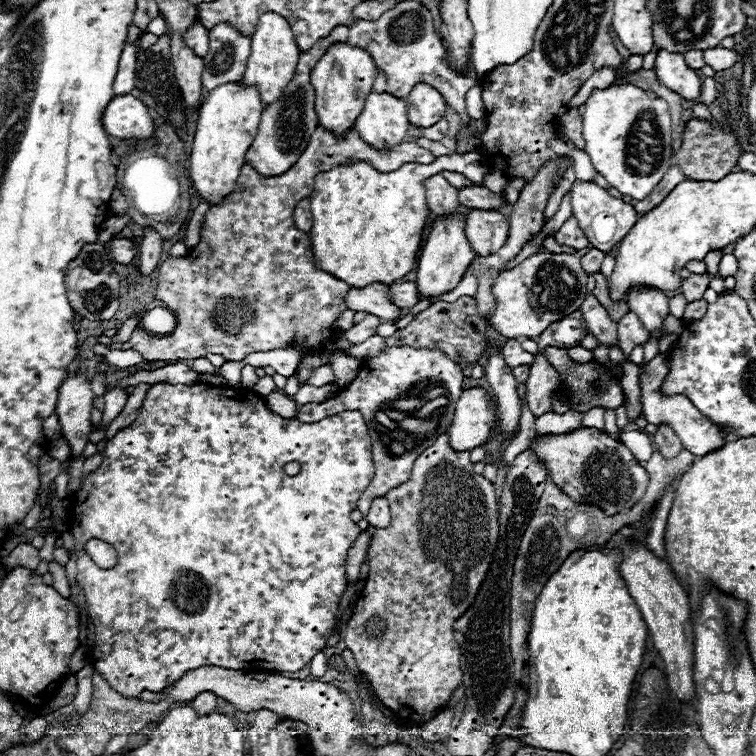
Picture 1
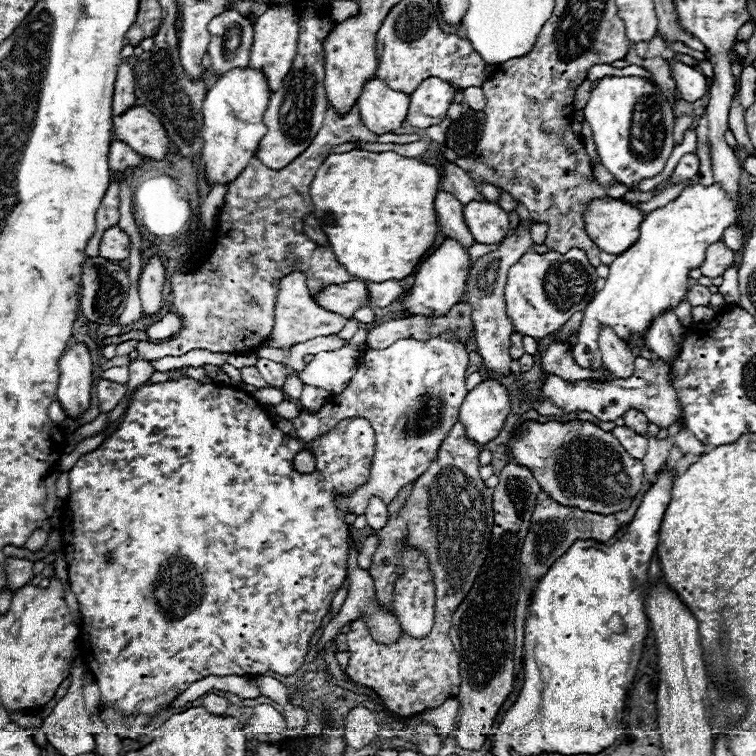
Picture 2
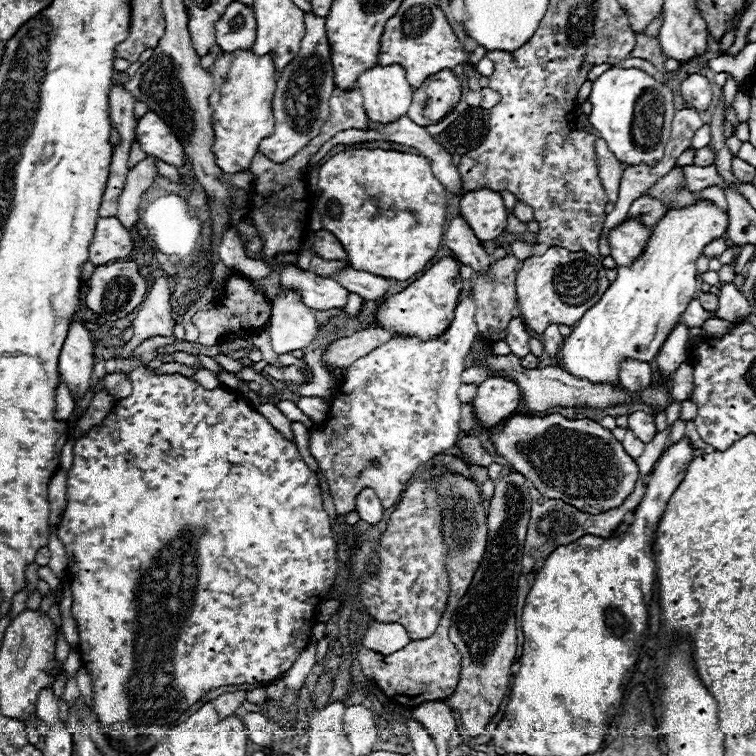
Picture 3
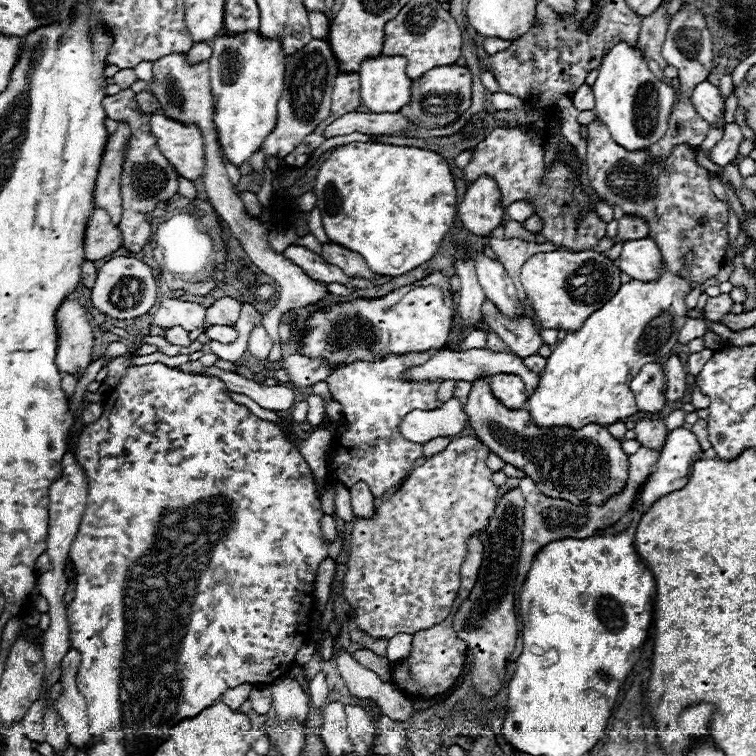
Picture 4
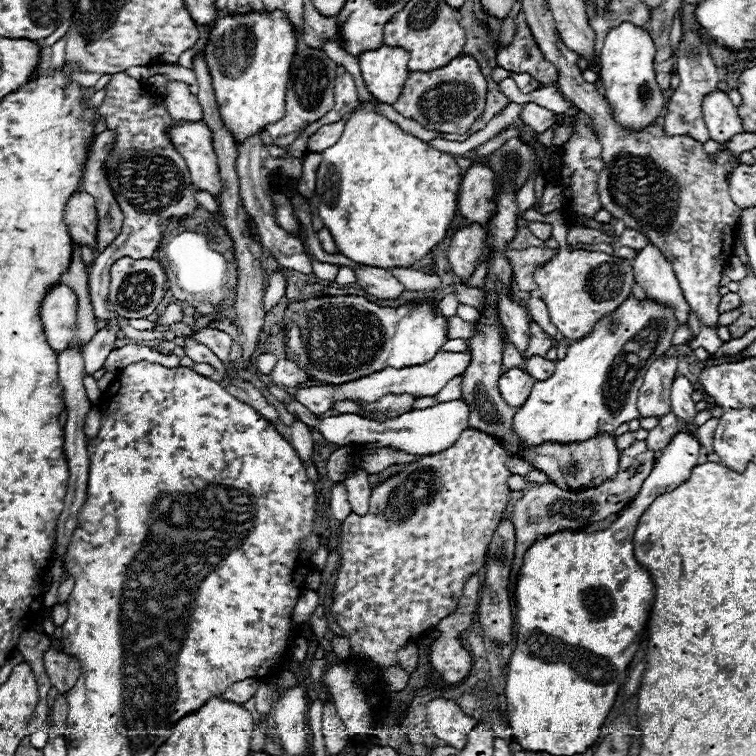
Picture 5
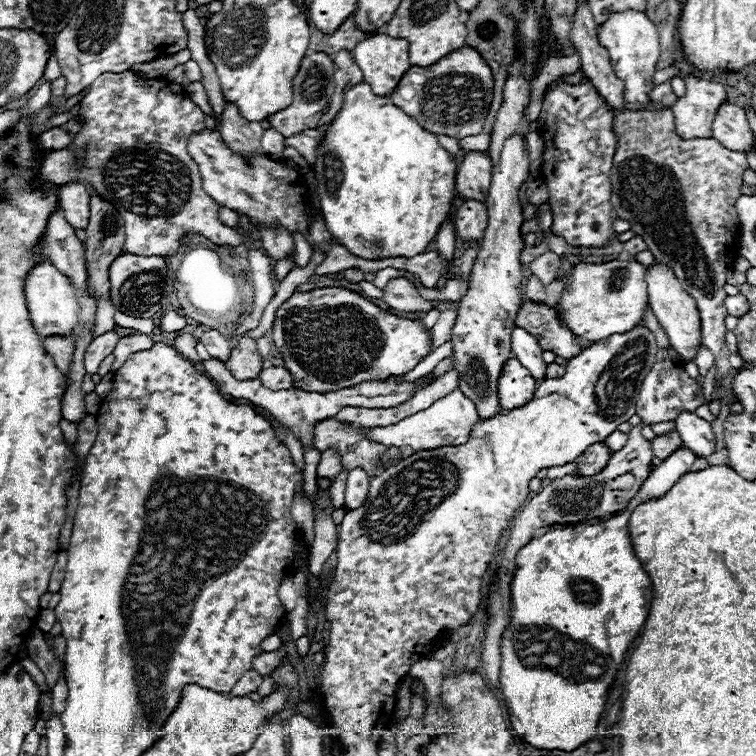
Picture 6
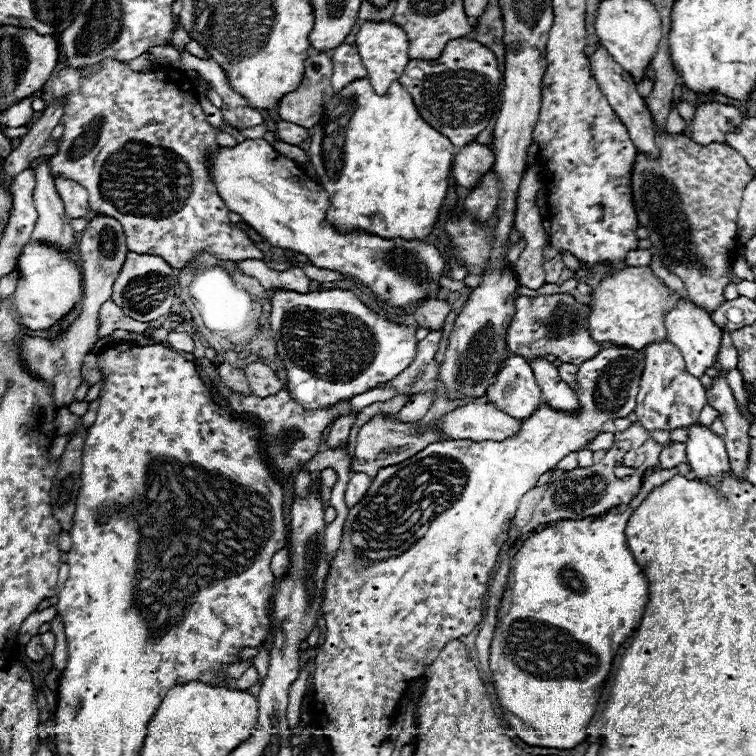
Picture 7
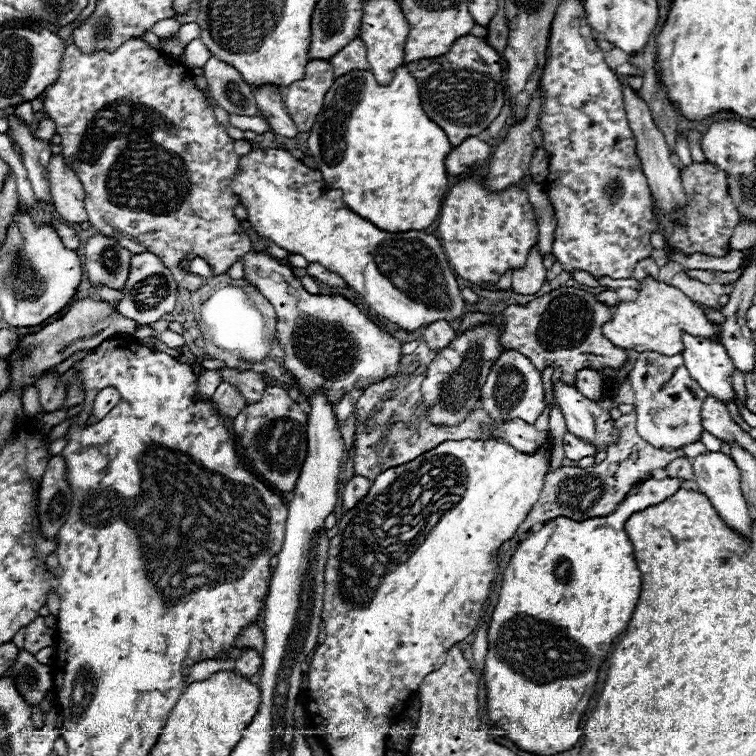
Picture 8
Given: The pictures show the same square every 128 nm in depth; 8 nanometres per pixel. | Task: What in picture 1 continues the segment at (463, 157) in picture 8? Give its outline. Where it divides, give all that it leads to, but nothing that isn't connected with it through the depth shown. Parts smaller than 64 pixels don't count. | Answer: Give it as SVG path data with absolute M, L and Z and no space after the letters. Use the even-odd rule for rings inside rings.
M474 208L470 214L466 214L466 238L470 242L470 246L474 248L474 252L478 256L488 256L492 252L496 252L498 248L502 248L506 244L508 238L508 218L494 210L494 212L486 212L486 210L478 210Z

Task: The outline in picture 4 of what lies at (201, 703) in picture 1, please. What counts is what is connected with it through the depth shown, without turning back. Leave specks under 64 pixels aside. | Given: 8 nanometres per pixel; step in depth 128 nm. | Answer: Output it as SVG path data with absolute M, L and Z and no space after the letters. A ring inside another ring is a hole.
M240 684L236 688L228 688L220 696L220 702L224 702L232 710L238 710L250 698L250 690L252 690L252 684Z

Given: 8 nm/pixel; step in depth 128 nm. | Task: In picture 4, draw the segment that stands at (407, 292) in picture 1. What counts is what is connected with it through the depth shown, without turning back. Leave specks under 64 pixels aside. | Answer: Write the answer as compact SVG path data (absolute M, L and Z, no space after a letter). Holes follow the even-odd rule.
M288 246L282 252L290 262L298 264L310 278L314 280L322 280L322 282L338 282L338 284L348 284L352 278L348 278L338 266L332 266L328 262L324 262L318 254L306 250L300 250L300 246Z

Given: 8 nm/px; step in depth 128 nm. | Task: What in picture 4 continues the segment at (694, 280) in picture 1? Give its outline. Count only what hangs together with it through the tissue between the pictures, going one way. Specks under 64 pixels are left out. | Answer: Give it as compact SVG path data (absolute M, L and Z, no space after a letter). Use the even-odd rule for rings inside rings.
M720 294L716 298L708 298L706 302L706 308L704 308L704 314L708 320L712 322L720 322L732 308L732 298L730 294Z

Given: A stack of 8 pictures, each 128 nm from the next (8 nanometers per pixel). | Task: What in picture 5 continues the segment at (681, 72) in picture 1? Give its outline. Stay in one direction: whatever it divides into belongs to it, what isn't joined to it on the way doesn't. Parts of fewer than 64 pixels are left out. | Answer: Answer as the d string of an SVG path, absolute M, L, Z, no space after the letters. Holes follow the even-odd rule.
M714 92L708 94L702 102L702 112L704 112L704 122L710 132L710 140L724 144L728 142L734 134L742 134L744 126L738 116L736 106L724 92Z

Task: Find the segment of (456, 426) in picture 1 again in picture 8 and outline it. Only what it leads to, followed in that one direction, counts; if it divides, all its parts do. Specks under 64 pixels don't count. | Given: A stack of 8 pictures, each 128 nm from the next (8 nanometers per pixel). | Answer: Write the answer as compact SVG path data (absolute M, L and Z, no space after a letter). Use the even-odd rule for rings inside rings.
M504 350L498 356L498 360L492 364L488 380L482 386L482 408L496 422L506 422L506 420L520 418L520 420L524 420L528 424L534 424L536 418L546 408L540 372L520 352Z

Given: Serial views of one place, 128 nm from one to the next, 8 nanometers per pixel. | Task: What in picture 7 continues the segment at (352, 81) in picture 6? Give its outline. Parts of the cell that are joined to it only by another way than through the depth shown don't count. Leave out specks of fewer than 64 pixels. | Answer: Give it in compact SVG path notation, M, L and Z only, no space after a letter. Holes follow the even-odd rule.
M340 44L332 52L332 64L334 64L334 74L332 74L334 92L342 90L352 80L364 78L368 74L362 64L362 58L360 58L356 44Z

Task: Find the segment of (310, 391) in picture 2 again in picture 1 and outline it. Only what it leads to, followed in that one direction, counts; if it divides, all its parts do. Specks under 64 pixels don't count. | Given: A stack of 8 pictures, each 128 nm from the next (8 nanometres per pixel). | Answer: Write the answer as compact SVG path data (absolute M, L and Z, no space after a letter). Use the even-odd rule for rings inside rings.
M322 366L322 368L318 368L316 372L312 372L310 378L308 378L304 384L324 386L324 384L330 384L330 382L334 382L334 374L332 374L332 370L330 370L328 366Z

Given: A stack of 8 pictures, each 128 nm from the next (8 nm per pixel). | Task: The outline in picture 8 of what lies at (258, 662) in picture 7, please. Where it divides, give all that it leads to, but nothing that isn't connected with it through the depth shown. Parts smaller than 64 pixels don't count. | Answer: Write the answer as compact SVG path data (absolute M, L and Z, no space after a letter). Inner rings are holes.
M256 624L246 626L246 628L238 634L236 646L252 646L252 648L256 648L256 650L262 654L262 650L264 650L264 634L262 634L262 630L260 630Z

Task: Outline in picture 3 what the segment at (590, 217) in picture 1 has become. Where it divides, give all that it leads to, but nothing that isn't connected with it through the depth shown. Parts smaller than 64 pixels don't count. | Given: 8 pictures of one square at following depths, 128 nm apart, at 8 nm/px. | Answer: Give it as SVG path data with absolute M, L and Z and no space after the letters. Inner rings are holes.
M630 220L630 222L622 222L620 226L616 226L610 234L610 256L616 260L618 266L630 266L636 258L640 258L648 246L648 238L650 238L650 230L646 226L642 226L638 220Z

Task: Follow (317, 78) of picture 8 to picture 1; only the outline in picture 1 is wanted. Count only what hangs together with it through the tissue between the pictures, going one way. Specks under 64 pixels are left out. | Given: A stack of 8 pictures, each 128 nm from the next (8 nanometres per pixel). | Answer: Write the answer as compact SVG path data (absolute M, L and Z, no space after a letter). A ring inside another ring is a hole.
M348 26L332 28L332 32L326 38L318 40L310 50L302 52L298 68L294 72L294 78L284 88L284 94L280 96L280 100L276 100L274 104L268 104L264 108L262 118L260 118L260 128L258 128L256 138L254 138L254 144L246 152L246 162L250 162L262 176L284 174L290 166L296 164L300 154L306 150L306 146L310 142L310 136L312 136L312 132L316 130L316 126L320 122L318 114L314 110L314 94L316 92L314 92L314 86L310 84L310 74L312 74L314 66L318 64L318 60L326 54L330 44L344 42L348 32L350 32Z

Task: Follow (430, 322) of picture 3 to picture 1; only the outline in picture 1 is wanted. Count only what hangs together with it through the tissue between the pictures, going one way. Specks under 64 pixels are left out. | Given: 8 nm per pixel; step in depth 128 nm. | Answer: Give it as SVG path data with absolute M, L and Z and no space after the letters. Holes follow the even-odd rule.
M446 216L446 218L436 218L430 234L424 240L424 246L418 256L418 266L416 266L416 286L420 298L434 298L446 292L452 292L460 280L464 278L464 272L474 260L474 250L470 242L466 240L464 234L464 216Z

